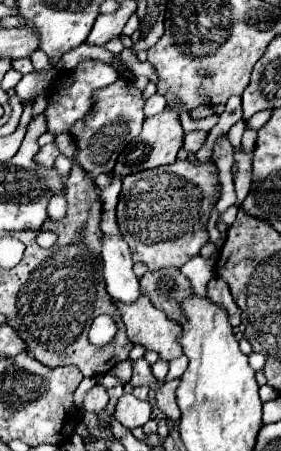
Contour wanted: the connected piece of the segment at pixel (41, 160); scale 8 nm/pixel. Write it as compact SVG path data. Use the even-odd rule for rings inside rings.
M51 143L51 145L45 145L39 149L39 153L35 155L35 161L43 167L53 167L57 155L59 155L59 149L55 147L55 143Z

